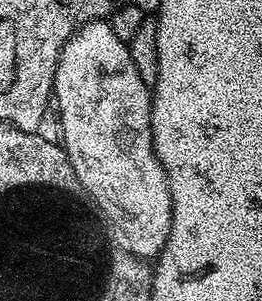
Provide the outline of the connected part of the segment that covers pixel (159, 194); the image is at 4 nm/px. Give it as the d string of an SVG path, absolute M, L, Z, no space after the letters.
M107 19L83 24L66 42L66 46L62 46L60 56L56 59L52 91L55 111L56 108L60 111L59 139L65 154L70 158L70 166L74 166L78 182L82 182L90 198L100 207L105 221L115 229L118 236L120 231L119 239L124 247L141 260L151 261L160 255L166 246L166 238L170 238L170 186L152 141L151 91L146 82L142 82L142 74L138 74L135 68L127 43L118 38L118 34L114 34Z

